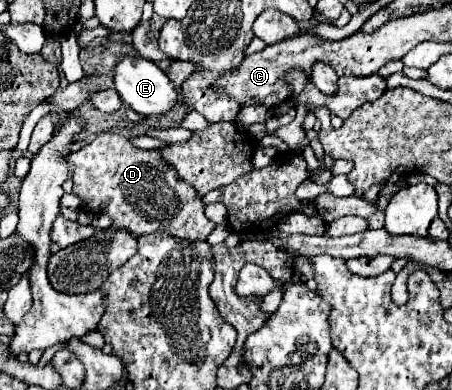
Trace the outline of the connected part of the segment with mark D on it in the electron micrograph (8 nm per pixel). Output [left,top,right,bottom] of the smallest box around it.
[73,133,215,239]

